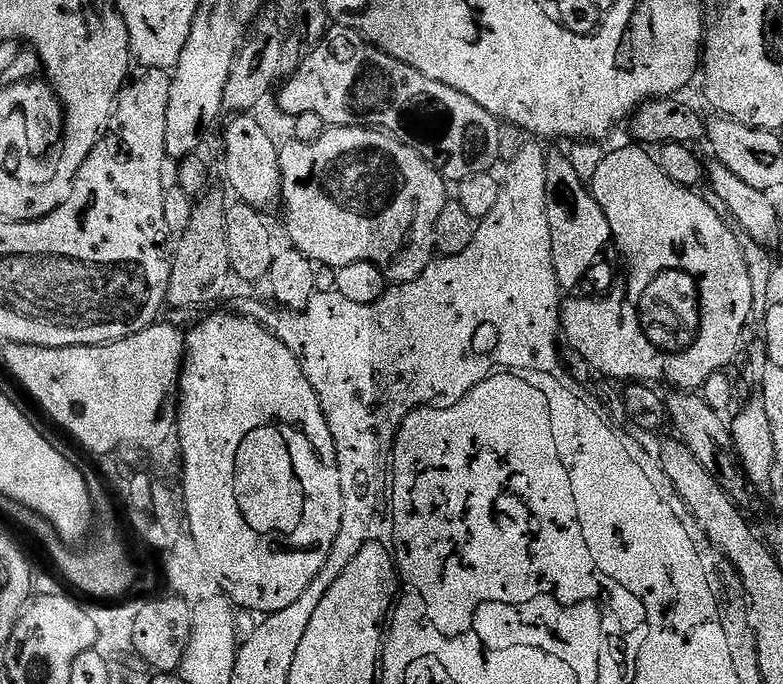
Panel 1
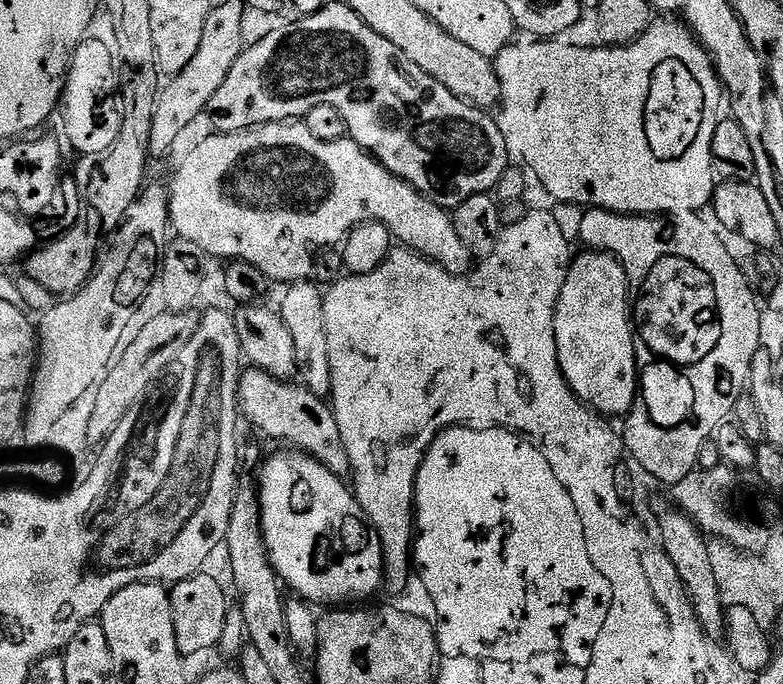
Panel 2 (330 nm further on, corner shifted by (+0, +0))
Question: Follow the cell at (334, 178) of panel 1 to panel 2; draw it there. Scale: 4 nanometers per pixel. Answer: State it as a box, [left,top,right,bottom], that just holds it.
[167,122,474,282]

